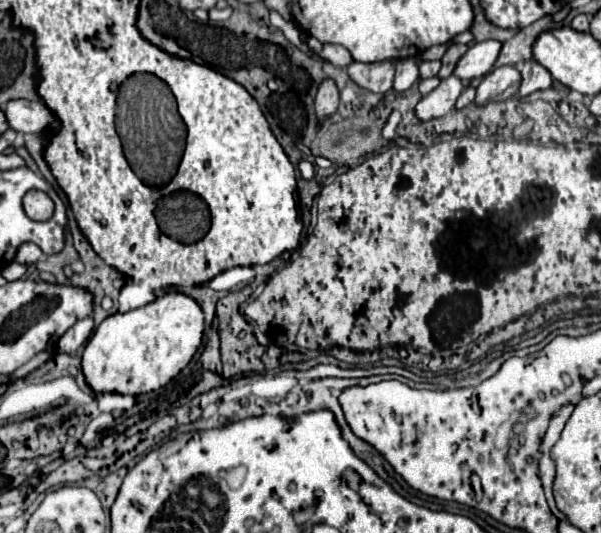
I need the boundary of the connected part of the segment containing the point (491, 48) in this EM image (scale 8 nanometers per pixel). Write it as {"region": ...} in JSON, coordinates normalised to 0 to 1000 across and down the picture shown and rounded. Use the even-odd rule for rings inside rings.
{"region":[[[807,75],[780,86],[780,94],[764,109],[754,139],[767,150],[787,150],[807,143],[820,128],[830,94],[834,94],[834,79],[827,75]]]}

